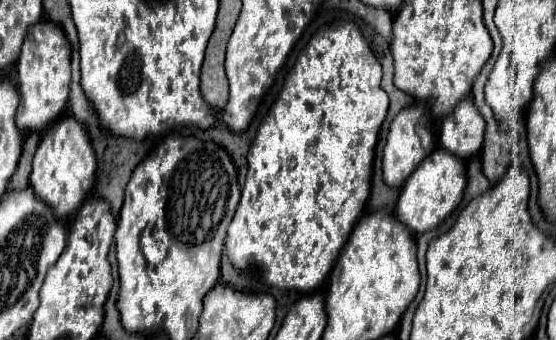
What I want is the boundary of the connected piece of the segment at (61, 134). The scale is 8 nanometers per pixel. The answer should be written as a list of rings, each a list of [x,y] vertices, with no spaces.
[[[65,117],[43,133],[39,149],[33,159],[33,171],[29,179],[31,187],[35,189],[35,195],[53,207],[55,217],[63,219],[75,213],[83,199],[87,197],[87,193],[91,191],[95,183],[95,169],[97,161],[87,127],[75,117]]]

